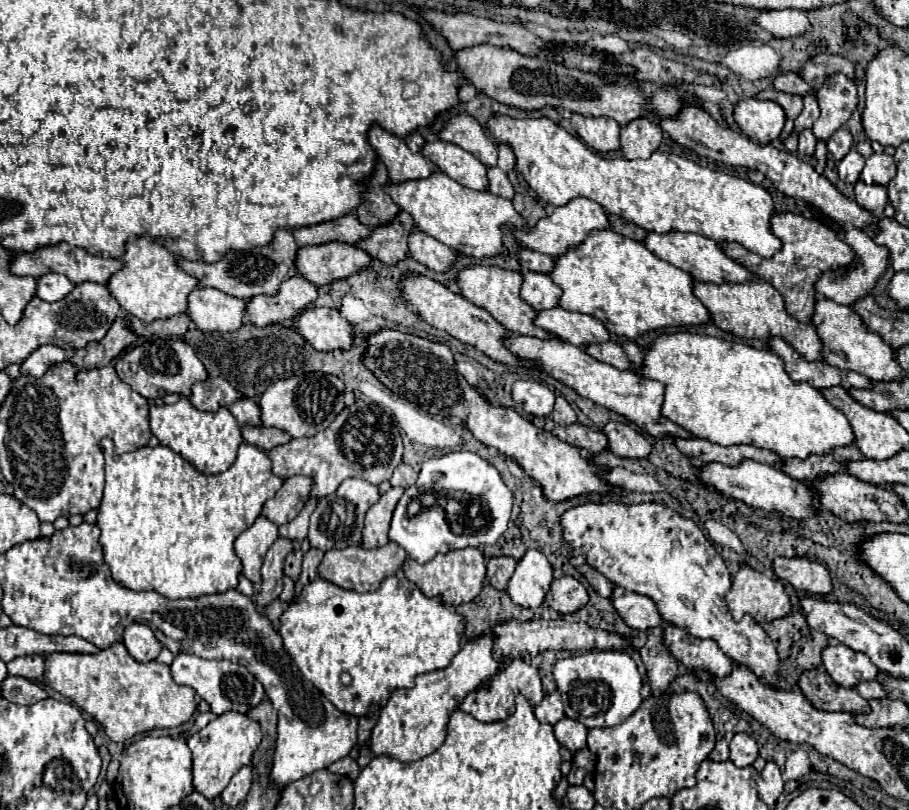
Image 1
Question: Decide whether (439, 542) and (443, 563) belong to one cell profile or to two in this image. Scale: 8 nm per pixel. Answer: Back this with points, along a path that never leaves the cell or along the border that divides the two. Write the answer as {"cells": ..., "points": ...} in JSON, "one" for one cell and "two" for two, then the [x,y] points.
{"cells":"two","points":[[407,557],[413,558],[420,564],[426,564],[426,562],[429,562],[438,554],[447,554],[454,550],[469,547],[482,548]]}

